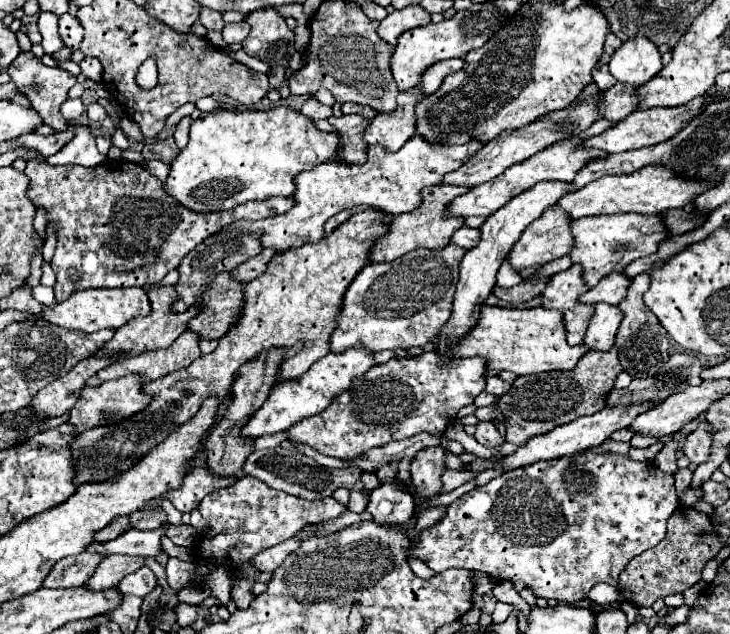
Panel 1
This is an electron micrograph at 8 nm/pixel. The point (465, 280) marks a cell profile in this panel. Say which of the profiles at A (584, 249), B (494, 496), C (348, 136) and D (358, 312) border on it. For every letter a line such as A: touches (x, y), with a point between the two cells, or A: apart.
A: apart
B: apart
C: apart
D: touches (454, 292)

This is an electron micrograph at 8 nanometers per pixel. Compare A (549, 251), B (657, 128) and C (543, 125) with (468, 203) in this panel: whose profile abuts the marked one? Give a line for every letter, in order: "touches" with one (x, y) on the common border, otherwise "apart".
A: apart
B: touches (591, 147)
C: touches (512, 166)

